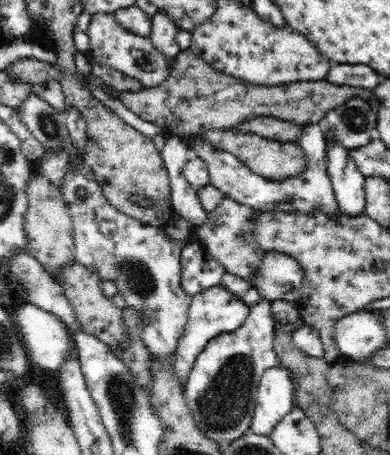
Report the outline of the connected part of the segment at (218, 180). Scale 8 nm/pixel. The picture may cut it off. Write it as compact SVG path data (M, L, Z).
M320 124L303 125L303 131L298 137L300 149L305 154L306 167L296 176L280 180L267 180L267 177L252 172L242 161L232 153L228 153L208 145L206 141L196 141L189 147L195 151L197 158L202 159L208 167L210 184L216 186L224 197L230 197L239 204L253 207L259 211L300 213L314 215L322 213L333 223L344 215L335 198L335 191L329 173L329 151L327 135Z

